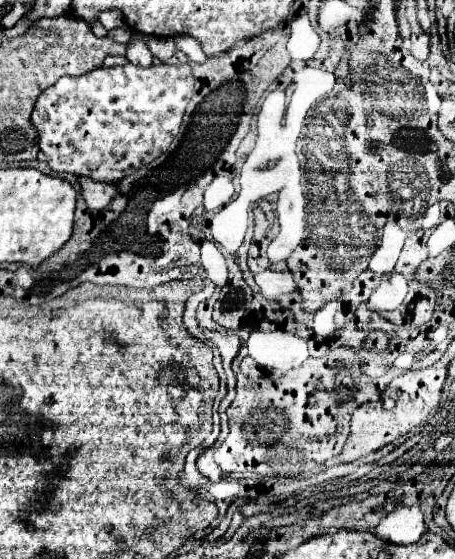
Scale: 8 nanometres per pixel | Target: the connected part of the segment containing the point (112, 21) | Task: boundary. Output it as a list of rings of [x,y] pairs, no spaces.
[[[110,9],[110,11],[100,13],[98,21],[100,21],[108,31],[110,31],[110,29],[116,29],[116,27],[124,27],[124,15],[122,15],[122,11],[118,11],[118,9]]]

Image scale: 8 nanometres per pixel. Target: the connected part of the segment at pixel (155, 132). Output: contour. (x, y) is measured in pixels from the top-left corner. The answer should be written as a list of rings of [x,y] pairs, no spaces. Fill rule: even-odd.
[[[128,63],[124,67],[100,67],[78,77],[62,77],[36,99],[32,125],[38,131],[38,147],[48,157],[50,169],[56,173],[72,173],[76,177],[86,175],[96,181],[116,183],[124,175],[136,171],[142,163],[150,163],[166,151],[180,129],[184,109],[192,99],[192,89],[194,75],[190,65],[172,63],[150,67]]]

